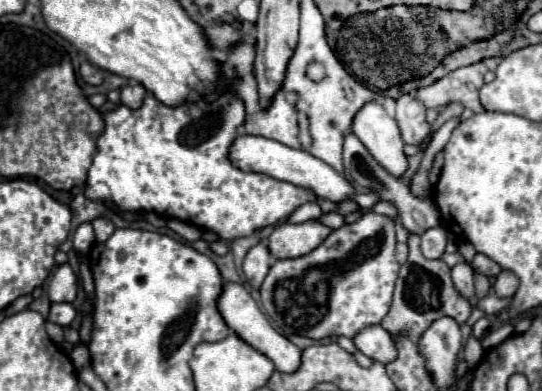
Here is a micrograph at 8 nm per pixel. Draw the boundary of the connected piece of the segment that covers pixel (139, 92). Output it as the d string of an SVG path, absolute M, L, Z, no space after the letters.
M139 82L127 84L127 86L121 88L121 104L131 106L131 108L139 108L145 92L147 92L147 90L145 90L143 84L139 84Z

